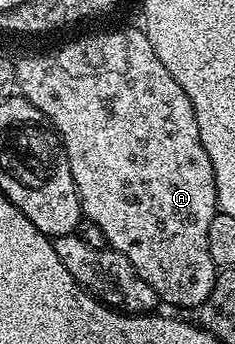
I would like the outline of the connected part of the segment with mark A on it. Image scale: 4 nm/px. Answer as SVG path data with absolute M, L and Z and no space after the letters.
M144 29L109 30L106 34L89 34L81 42L81 50L73 46L70 50L61 50L58 54L33 54L22 62L16 63L17 89L20 97L26 98L43 116L49 120L49 125L61 135L61 143L65 149L67 160L71 164L71 176L75 180L77 195L81 201L81 213L86 219L99 224L108 249L118 250L127 260L131 260L131 268L139 272L151 288L155 288L158 299L169 306L182 306L189 310L199 308L211 296L211 288L215 284L219 267L211 260L209 247L209 229L211 220L218 214L217 193L215 192L215 172L211 168L211 158L203 148L203 140L199 140L199 124L195 120L195 108L179 88L175 76L163 68L163 60L155 56L155 48L151 48L151 40L147 40Z

